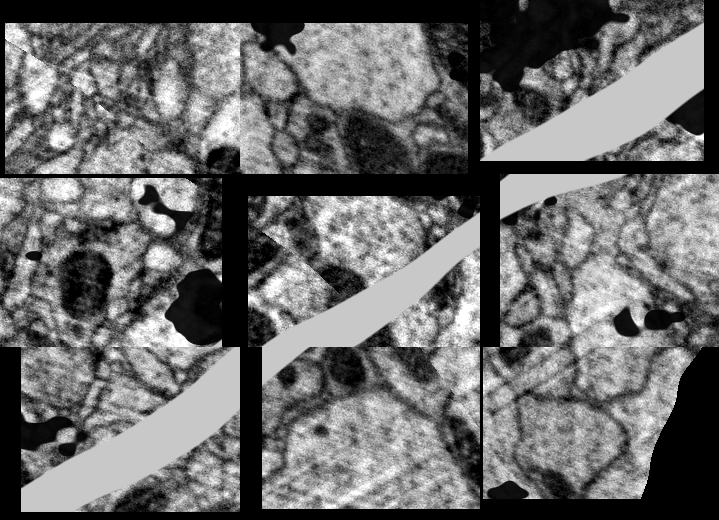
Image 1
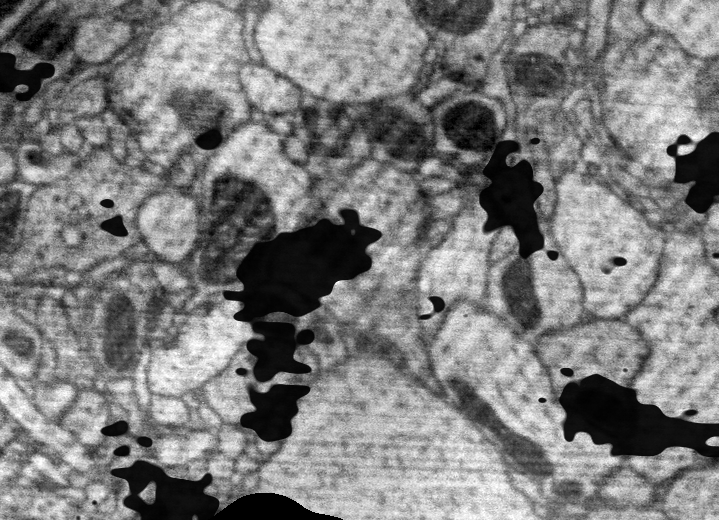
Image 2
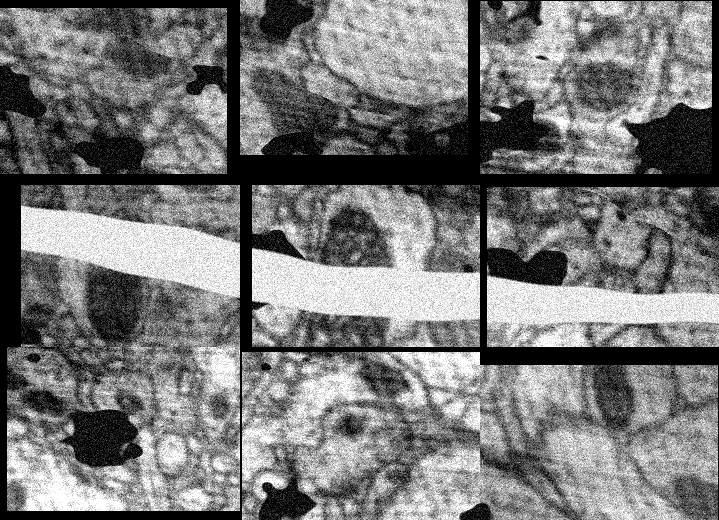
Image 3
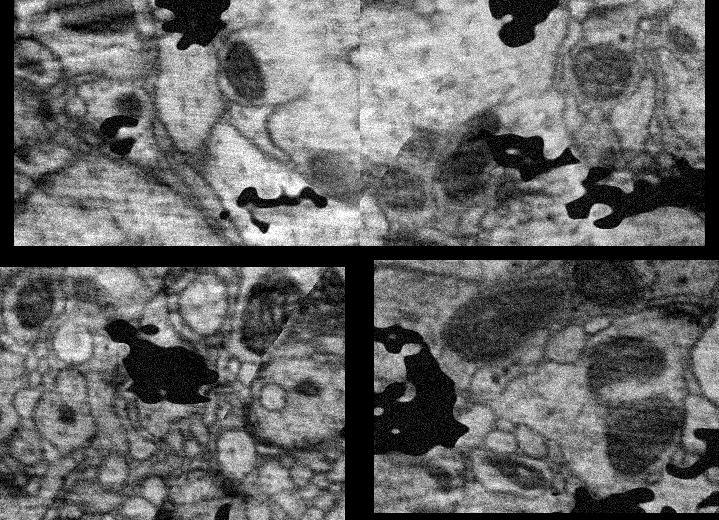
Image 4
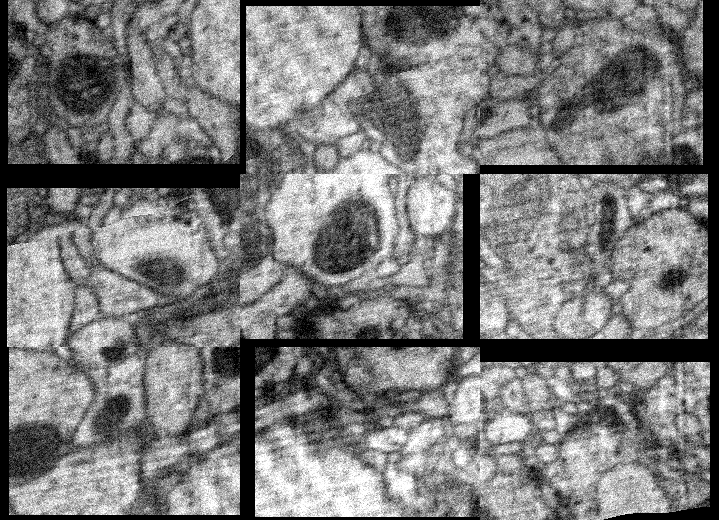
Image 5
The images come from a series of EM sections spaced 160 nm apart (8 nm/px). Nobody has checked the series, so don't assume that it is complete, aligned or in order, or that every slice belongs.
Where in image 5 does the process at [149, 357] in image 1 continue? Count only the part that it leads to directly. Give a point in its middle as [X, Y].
[469, 407]

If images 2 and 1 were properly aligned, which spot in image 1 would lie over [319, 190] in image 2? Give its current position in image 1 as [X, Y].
[320, 206]

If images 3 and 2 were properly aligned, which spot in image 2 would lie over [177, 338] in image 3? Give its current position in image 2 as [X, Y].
[64, 273]

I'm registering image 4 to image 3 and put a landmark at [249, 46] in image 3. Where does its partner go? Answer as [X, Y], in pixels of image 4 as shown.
[621, 369]

